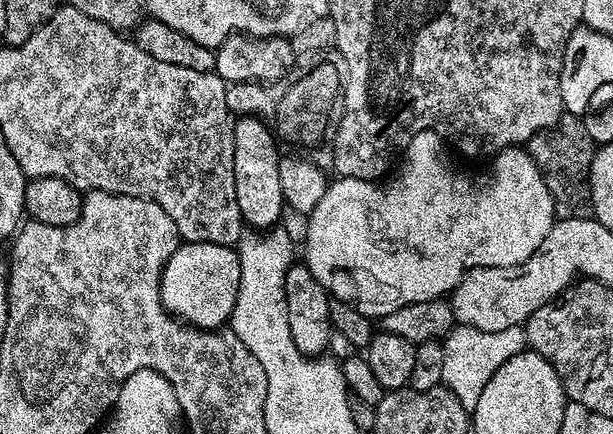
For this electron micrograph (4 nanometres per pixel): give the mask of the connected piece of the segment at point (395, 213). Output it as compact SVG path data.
M421 131L412 137L408 154L389 177L381 181L339 177L330 183L320 205L305 220L304 256L306 267L324 285L327 295L352 303L360 313L381 317L416 301L449 296L472 269L520 265L540 249L540 241L548 237L548 229L556 222L556 204L529 150L516 146L499 151L493 156L494 164L479 175L461 171L450 155L451 148L441 135Z

